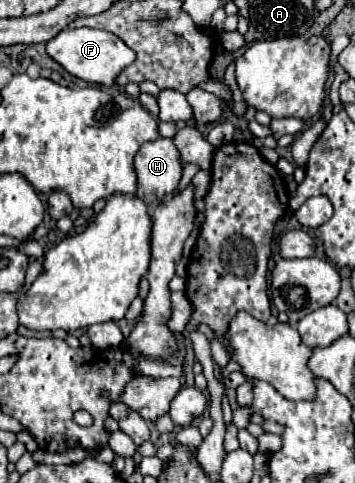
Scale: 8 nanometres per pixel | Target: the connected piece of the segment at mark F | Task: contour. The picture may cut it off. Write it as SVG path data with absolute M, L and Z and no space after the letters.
M89 27L63 29L57 37L53 37L47 43L47 55L55 59L71 75L99 85L113 85L117 73L121 73L127 65L135 61L135 53L119 37L115 37L109 31L89 29Z

